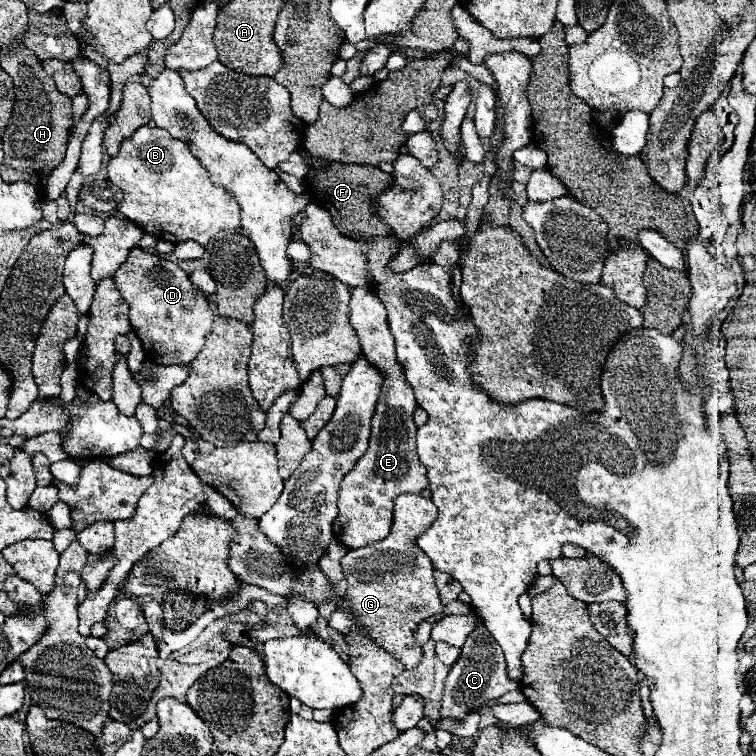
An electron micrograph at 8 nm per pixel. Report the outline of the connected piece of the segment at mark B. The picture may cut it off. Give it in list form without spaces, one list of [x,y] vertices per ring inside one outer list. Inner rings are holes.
[[[140,127],[136,133],[122,141],[120,151],[116,157],[108,161],[108,179],[110,183],[118,185],[124,193],[124,199],[118,207],[118,211],[134,221],[142,231],[154,235],[156,239],[164,239],[170,243],[182,243],[186,239],[192,239],[200,243],[202,247],[208,245],[208,241],[222,229],[236,229],[240,227],[240,207],[238,203],[220,187],[214,185],[208,179],[206,169],[200,165],[200,161],[190,153],[188,145],[174,139],[166,129],[160,127]]]

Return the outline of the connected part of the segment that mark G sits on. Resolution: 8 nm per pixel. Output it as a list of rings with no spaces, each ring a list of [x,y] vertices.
[[[404,493],[404,495],[396,497],[396,501],[394,501],[394,519],[392,519],[390,535],[382,541],[376,541],[376,543],[368,545],[368,547],[348,549],[348,553],[340,561],[344,579],[348,581],[348,591],[346,591],[340,607],[336,607],[332,611],[328,625],[338,629],[340,633],[356,631],[364,637],[370,637],[376,645],[380,645],[392,657],[396,657],[404,667],[416,667],[420,663],[422,651],[420,651],[420,645],[416,645],[414,639],[412,639],[412,633],[418,627],[418,623],[422,623],[424,619],[442,612],[447,615],[468,615],[473,610],[470,605],[459,600],[451,602],[447,609],[442,607],[440,597],[438,597],[438,589],[436,589],[436,583],[434,583],[434,575],[432,575],[432,571],[434,571],[432,561],[428,559],[428,555],[416,543],[418,535],[424,533],[424,529],[428,529],[428,525],[432,525],[432,521],[436,521],[436,515],[438,515],[438,509],[430,499],[426,499],[422,495],[406,495]]]

